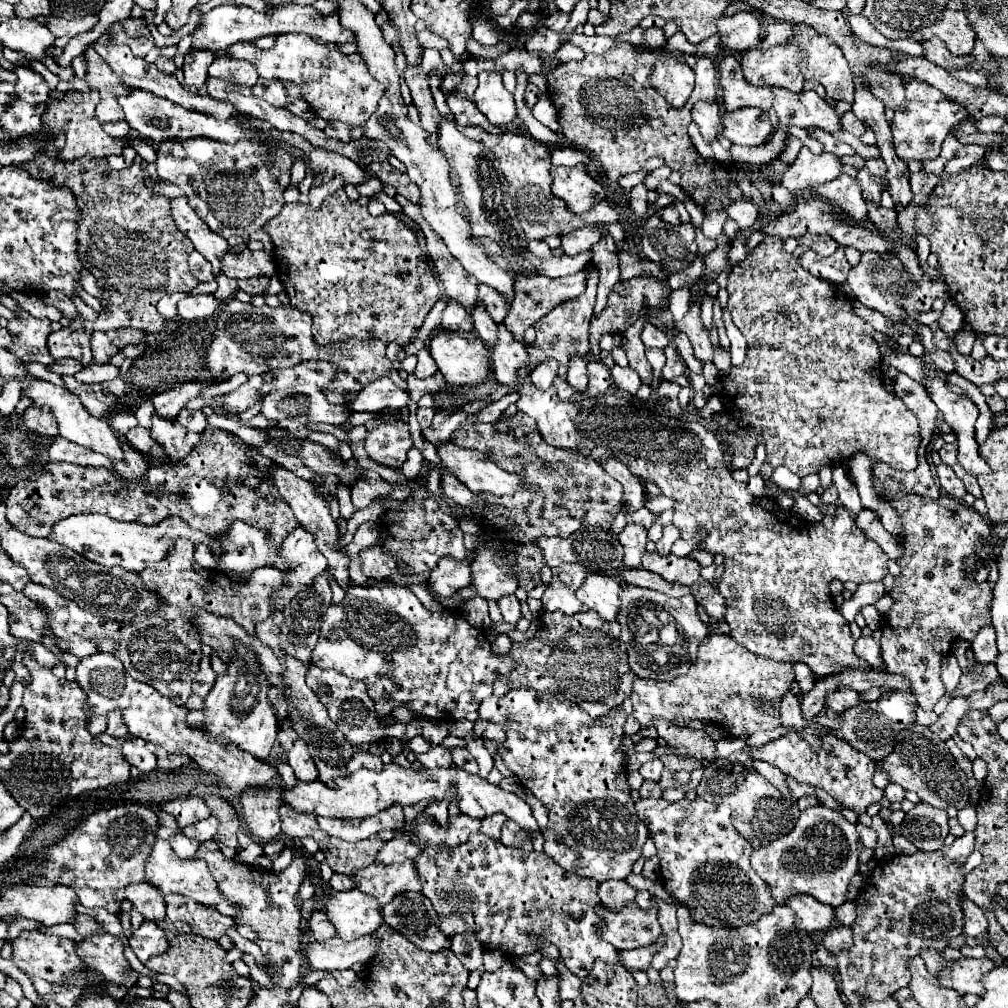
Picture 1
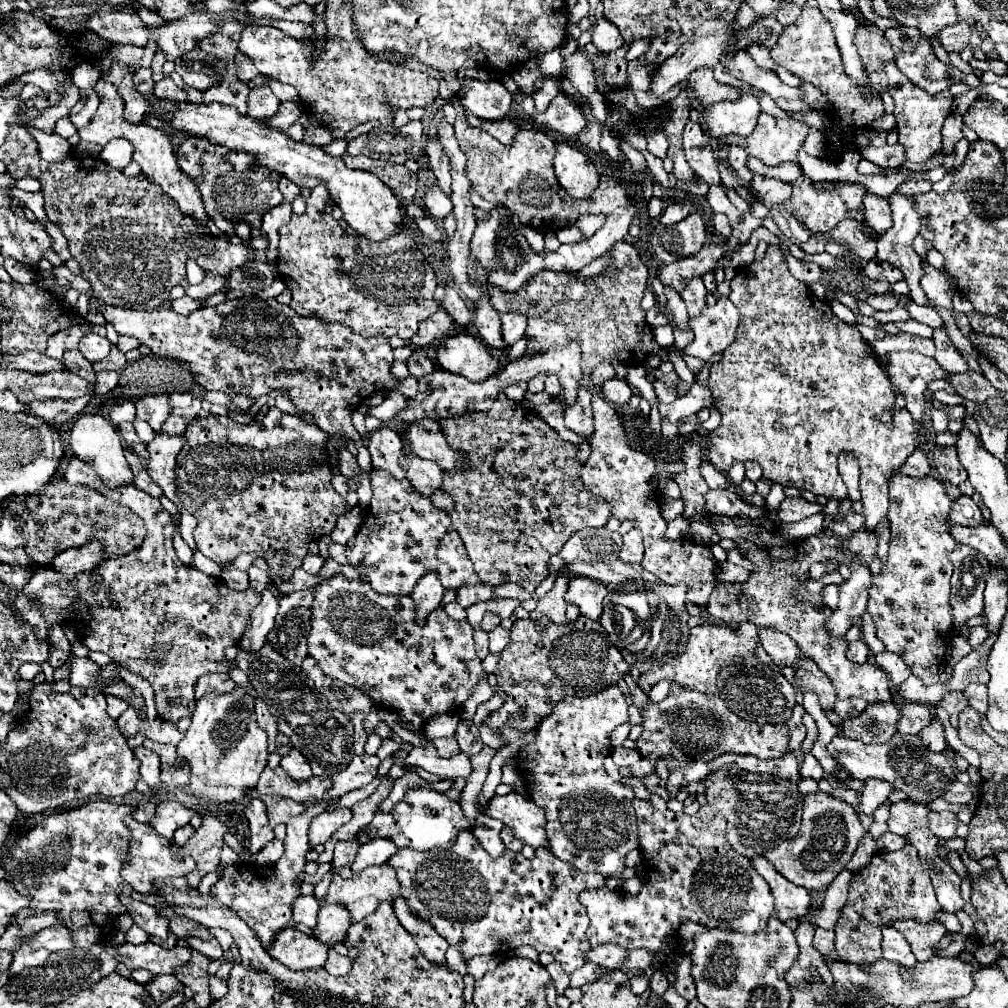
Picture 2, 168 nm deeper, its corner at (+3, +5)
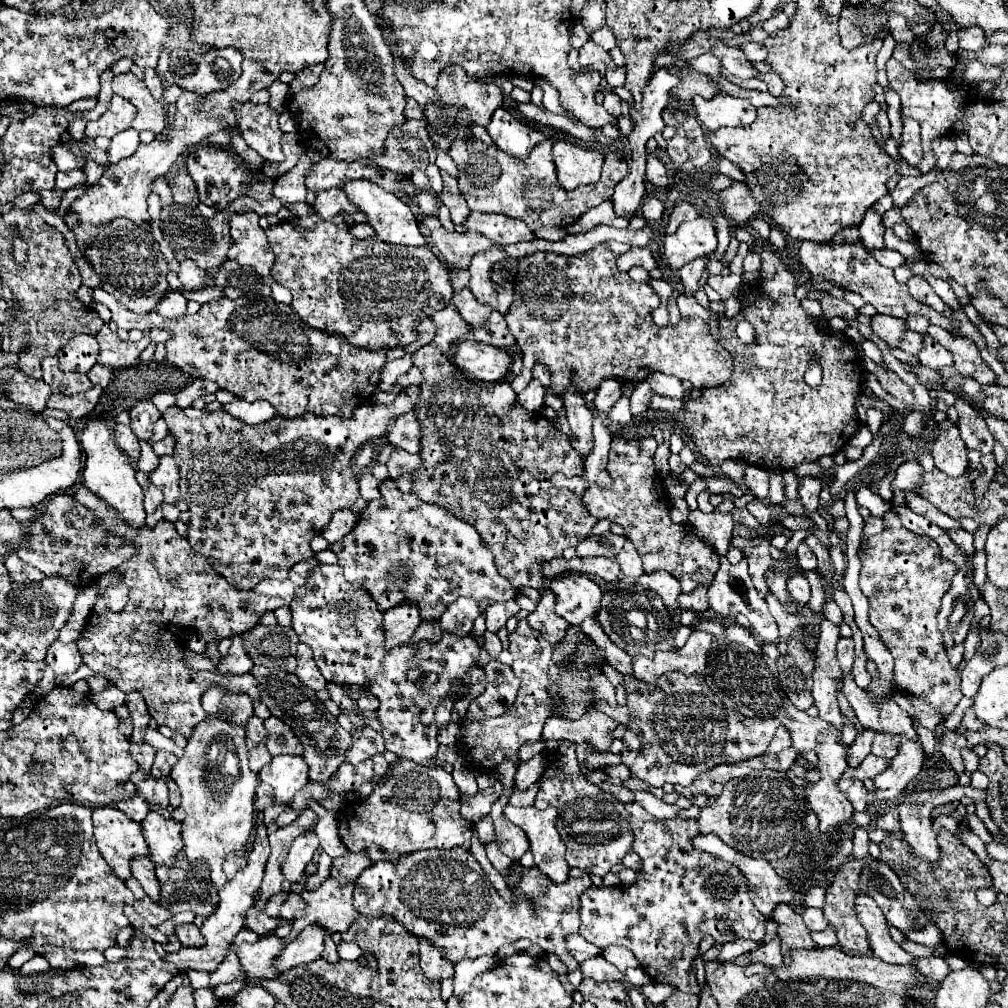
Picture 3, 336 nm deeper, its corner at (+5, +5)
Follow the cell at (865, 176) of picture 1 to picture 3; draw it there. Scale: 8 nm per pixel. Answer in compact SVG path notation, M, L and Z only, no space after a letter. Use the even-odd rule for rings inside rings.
M869 208L859 226L859 234L867 248L883 248L883 234L885 234L883 216L877 210Z

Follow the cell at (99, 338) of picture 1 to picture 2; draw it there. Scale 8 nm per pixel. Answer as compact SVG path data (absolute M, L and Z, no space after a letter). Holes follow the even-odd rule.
M89 332L87 336L83 336L81 342L79 342L79 352L89 362L103 360L109 354L109 350L111 350L111 342L107 338L101 338L99 334L93 334L93 332Z

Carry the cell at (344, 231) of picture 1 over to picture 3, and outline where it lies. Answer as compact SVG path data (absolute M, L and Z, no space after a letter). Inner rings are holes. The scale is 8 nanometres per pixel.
M315 216L291 218L267 228L265 234L271 250L277 256L271 276L293 294L291 308L311 328L341 334L355 346L371 350L407 346L417 340L421 312L423 318L429 318L437 310L443 310L453 298L447 268L427 246L389 246L373 236L357 240L349 234L343 216L335 216L331 220L319 220Z

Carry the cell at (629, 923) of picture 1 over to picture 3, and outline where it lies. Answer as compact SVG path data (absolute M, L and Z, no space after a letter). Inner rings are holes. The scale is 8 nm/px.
M637 802L625 804L629 814L629 822L635 834L633 852L641 858L641 870L637 882L633 886L591 886L581 894L581 930L579 934L599 946L611 946L619 944L629 948L645 972L655 982L665 982L677 986L681 992L693 992L699 994L695 970L691 970L691 962L697 956L699 942L703 936L713 936L715 942L729 942L735 938L745 940L763 940L765 936L765 916L755 910L751 898L749 898L749 884L745 882L743 874L733 868L731 862L725 862L723 858L713 858L713 854L705 854L699 850L693 850L693 838L699 832L697 820L685 820L685 818L671 818L671 820L655 820L651 814Z

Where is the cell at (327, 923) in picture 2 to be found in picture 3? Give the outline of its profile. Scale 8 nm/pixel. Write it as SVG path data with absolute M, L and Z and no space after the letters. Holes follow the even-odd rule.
M307 926L305 930L301 930L301 934L293 942L289 942L277 956L277 960L275 960L277 970L287 972L293 966L309 964L309 962L321 958L327 934L329 932L319 926Z

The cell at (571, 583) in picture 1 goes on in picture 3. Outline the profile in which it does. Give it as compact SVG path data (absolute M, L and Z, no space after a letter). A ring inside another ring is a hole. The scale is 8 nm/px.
M545 590L539 604L537 604L537 608L527 616L527 622L529 622L531 628L543 632L549 638L549 642L555 644L565 636L565 632L569 628L569 622L565 622L565 618L555 614L553 602L555 602L553 592Z

